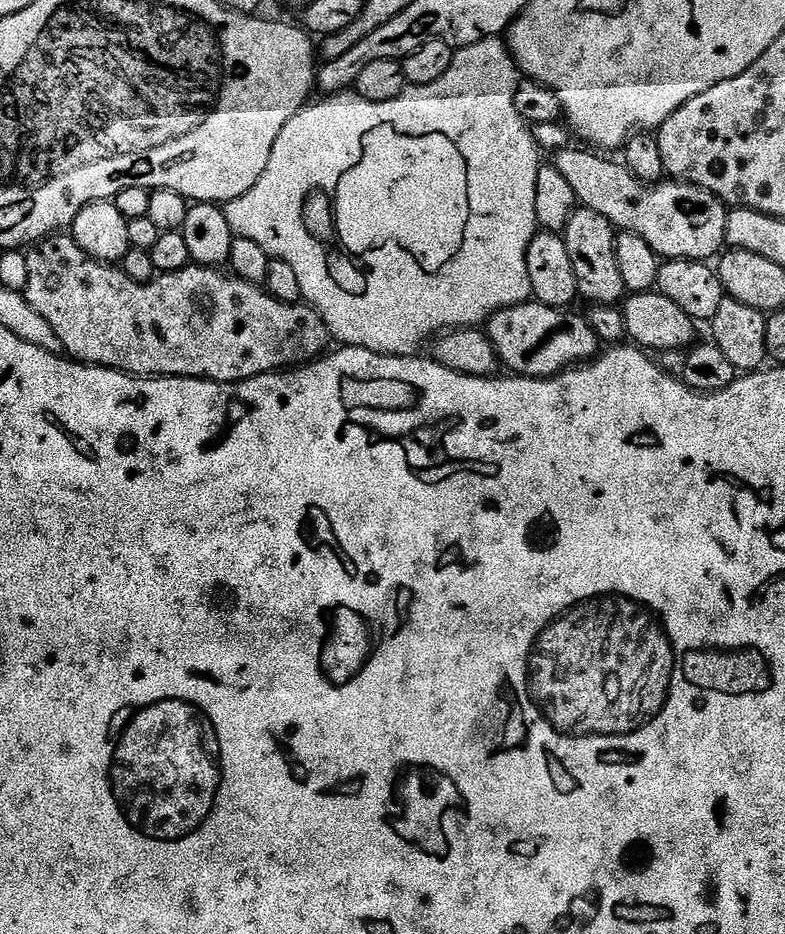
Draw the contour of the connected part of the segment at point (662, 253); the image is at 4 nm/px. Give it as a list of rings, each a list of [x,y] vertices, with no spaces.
[[[569,146],[555,153],[554,166],[558,174],[562,174],[566,182],[570,182],[579,207],[589,208],[602,214],[602,218],[607,218],[620,232],[638,234],[638,238],[643,238],[656,251],[656,255],[664,260],[708,262],[711,261],[711,256],[716,258],[721,255],[725,247],[729,205],[723,204],[710,190],[688,184],[685,180],[665,178],[659,182],[645,182],[638,179],[624,163],[616,161],[615,164],[604,156],[607,155],[597,154],[584,146]]]

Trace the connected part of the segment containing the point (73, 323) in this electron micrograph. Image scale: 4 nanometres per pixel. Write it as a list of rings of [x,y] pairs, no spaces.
[[[53,234],[37,243],[27,253],[30,266],[30,278],[24,288],[24,297],[50,322],[54,334],[58,334],[58,342],[62,342],[64,352],[71,359],[82,363],[99,366],[102,368],[114,368],[117,372],[127,372],[141,378],[155,378],[158,376],[190,376],[197,380],[216,380],[219,384],[235,384],[237,380],[249,380],[255,376],[265,376],[267,372],[291,370],[297,366],[303,366],[323,355],[330,344],[328,327],[326,322],[313,308],[301,302],[299,304],[287,304],[278,302],[261,285],[251,284],[242,278],[238,278],[231,270],[225,270],[220,266],[189,266],[177,272],[166,272],[157,275],[149,284],[134,282],[124,272],[123,267],[103,264],[93,256],[88,256],[77,246],[75,240],[68,234]]]

